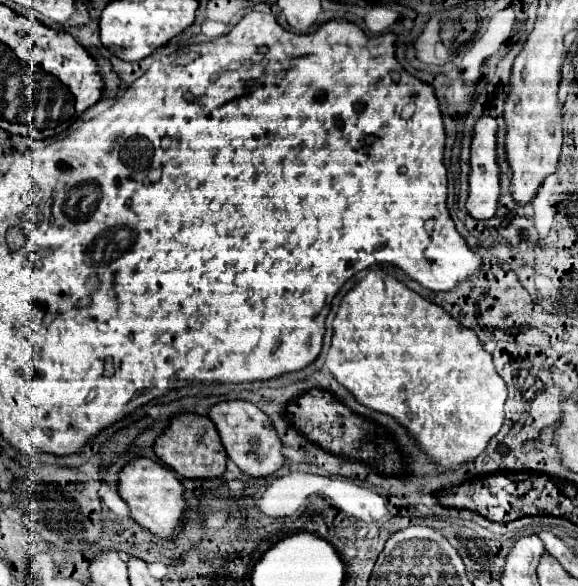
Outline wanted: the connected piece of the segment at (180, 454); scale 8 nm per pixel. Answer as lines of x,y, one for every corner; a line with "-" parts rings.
178,412
172,416
164,432
154,442
156,456
184,478
216,478
226,470
226,450
220,444
216,426
208,416
194,412

